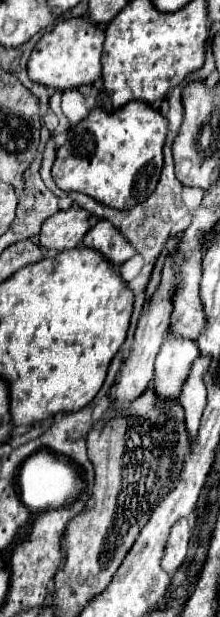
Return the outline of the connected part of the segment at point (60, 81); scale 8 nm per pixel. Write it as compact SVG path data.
M89 17L65 19L57 23L53 31L47 31L35 45L29 61L27 75L33 83L67 91L81 85L93 85L101 79L101 53L103 53L103 31L97 25L89 23Z

